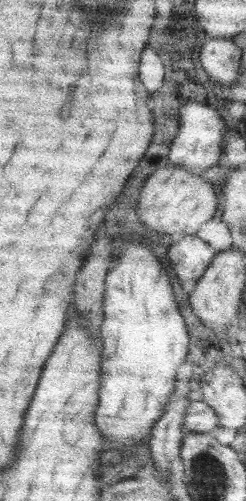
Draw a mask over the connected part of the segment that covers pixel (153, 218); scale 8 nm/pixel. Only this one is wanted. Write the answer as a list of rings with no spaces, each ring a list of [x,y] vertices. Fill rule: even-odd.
[[[169,164],[166,167],[157,169],[141,188],[141,195],[137,198],[137,218],[139,218],[139,221],[148,231],[176,237],[193,235],[202,223],[213,219],[219,212],[219,191],[215,183],[217,181],[209,181],[204,176],[189,174],[185,169],[176,167],[175,165]]]

